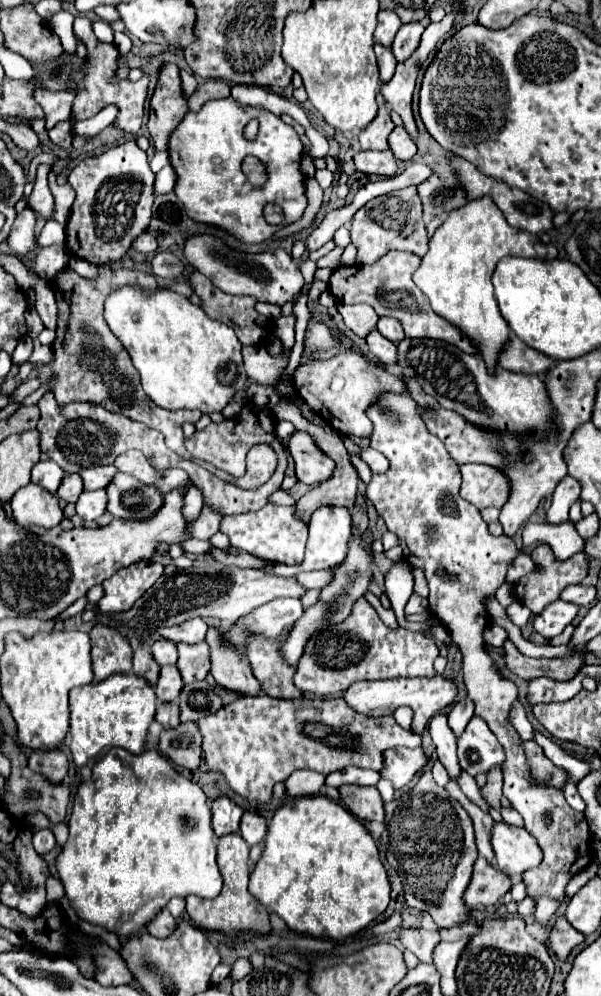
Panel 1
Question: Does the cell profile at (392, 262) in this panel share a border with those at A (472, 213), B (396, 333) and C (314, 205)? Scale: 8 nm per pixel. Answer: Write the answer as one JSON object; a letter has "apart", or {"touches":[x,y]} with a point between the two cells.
{"A":{"touches":[437,313]},"B":{"touches":[398,322]},"C":"apart"}

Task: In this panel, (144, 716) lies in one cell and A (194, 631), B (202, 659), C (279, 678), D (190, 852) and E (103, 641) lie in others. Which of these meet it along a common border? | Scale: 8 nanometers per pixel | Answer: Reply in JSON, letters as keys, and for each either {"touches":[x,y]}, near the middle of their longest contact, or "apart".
{"A":"apart","B":"apart","C":"apart","D":{"touches":[123,749]},"E":{"touches":[109,677]}}

